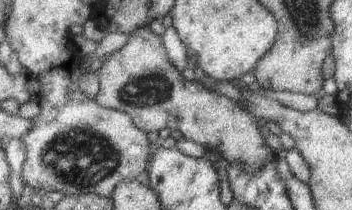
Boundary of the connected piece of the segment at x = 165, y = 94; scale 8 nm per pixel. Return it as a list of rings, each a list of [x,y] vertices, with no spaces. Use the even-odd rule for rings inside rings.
[[[139,27],[128,34],[128,41],[119,51],[103,59],[102,67],[95,73],[98,78],[99,91],[94,98],[100,107],[124,112],[131,117],[137,129],[147,134],[150,131],[159,132],[167,128],[177,130],[185,140],[200,144],[204,149],[220,154],[227,163],[241,163],[243,173],[259,171],[259,167],[267,161],[275,160],[273,152],[263,143],[256,121],[243,107],[230,101],[227,97],[205,89],[199,82],[185,81],[177,69],[169,63],[167,53],[163,48],[161,36],[155,35],[149,27]]]

